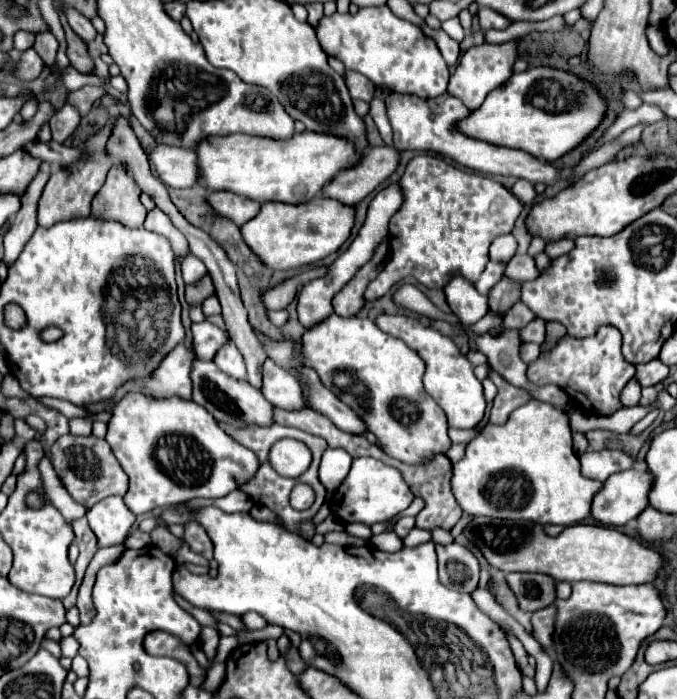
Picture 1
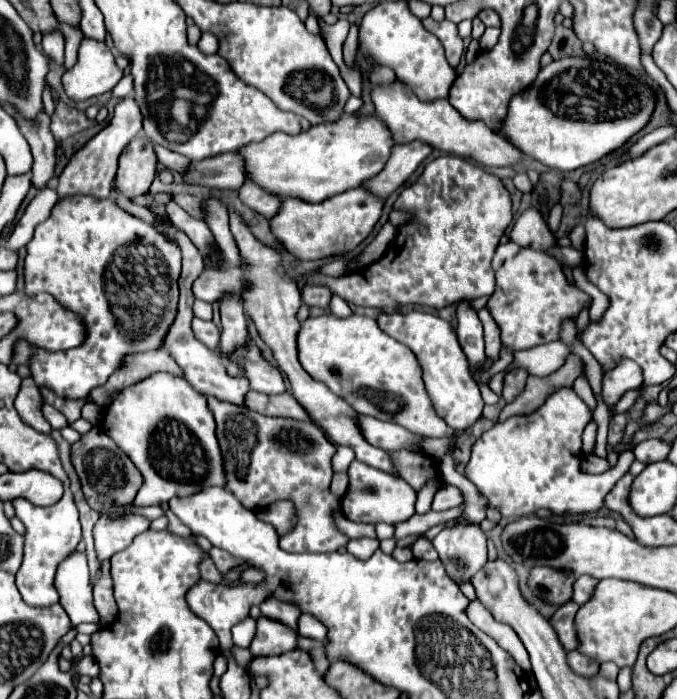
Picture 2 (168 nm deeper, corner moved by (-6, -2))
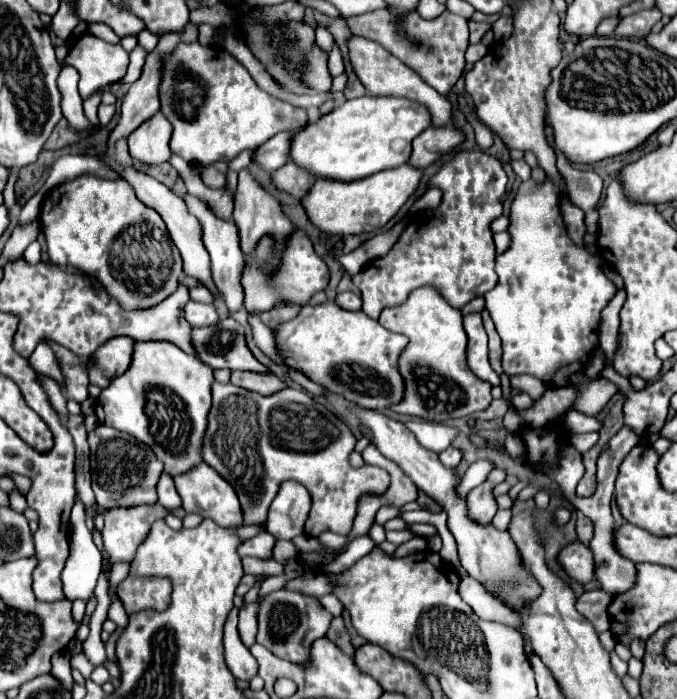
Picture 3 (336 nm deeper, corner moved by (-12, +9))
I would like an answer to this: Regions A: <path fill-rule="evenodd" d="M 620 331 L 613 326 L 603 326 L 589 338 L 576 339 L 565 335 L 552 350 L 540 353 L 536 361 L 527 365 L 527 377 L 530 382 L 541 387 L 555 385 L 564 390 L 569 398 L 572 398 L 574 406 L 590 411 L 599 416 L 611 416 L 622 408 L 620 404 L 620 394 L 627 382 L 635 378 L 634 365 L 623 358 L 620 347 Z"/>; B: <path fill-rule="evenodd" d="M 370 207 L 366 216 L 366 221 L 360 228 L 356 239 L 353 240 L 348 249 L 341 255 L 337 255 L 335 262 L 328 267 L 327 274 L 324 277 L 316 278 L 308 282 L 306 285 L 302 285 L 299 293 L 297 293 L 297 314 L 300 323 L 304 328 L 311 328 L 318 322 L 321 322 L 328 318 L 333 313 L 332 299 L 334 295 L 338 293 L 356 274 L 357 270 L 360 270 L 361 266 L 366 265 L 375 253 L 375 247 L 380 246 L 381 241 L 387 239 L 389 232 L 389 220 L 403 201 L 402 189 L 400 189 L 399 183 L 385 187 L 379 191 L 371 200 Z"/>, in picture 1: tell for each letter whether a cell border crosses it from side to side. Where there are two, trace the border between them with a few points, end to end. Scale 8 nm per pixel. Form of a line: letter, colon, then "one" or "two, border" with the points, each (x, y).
A: one
B: one

